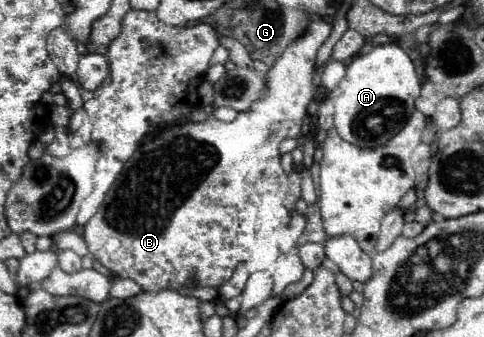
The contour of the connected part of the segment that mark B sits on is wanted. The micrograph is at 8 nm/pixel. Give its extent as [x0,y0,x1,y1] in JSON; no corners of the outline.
[82,17,330,291]

